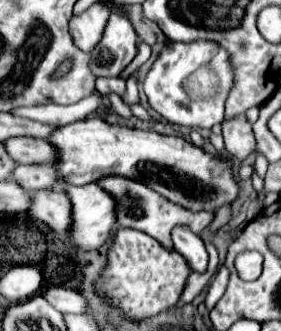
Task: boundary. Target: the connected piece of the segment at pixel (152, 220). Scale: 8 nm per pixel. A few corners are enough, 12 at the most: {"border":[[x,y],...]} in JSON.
{"border":[[129,178],[97,184],[117,202],[117,226],[165,248],[171,228],[199,234],[215,214],[191,214]]}

